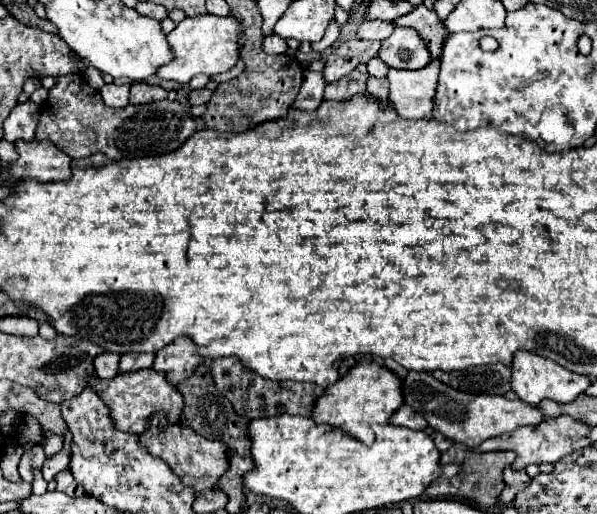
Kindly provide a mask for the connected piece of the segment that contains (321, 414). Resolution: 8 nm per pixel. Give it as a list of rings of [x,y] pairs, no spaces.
[[[365,361],[353,367],[347,375],[343,375],[337,383],[333,383],[323,397],[313,407],[313,419],[319,423],[331,423],[353,435],[365,445],[371,445],[375,441],[373,425],[385,425],[389,423],[391,415],[403,405],[403,391],[401,391],[401,379],[389,371],[385,365],[379,365],[375,361]]]

